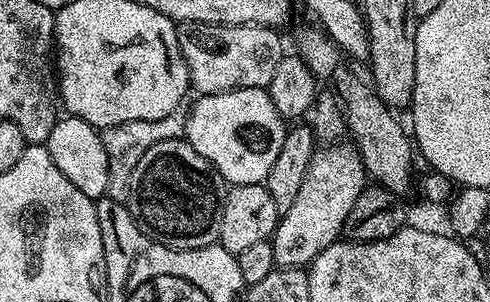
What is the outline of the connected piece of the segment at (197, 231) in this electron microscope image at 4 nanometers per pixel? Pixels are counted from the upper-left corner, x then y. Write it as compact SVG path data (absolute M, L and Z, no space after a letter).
M187 139L167 140L166 142L158 142L158 146L150 146L150 150L146 150L146 154L142 154L142 162L138 162L138 166L134 166L134 174L130 178L130 186L126 193L126 203L130 214L134 218L134 222L138 222L140 229L152 240L156 240L162 246L167 248L205 248L211 244L217 243L220 239L220 231L222 230L222 206L224 205L224 194L226 191L226 182L222 178L222 174L216 171L210 161L202 158L202 154L198 154L198 150L194 150L194 146L190 146Z

